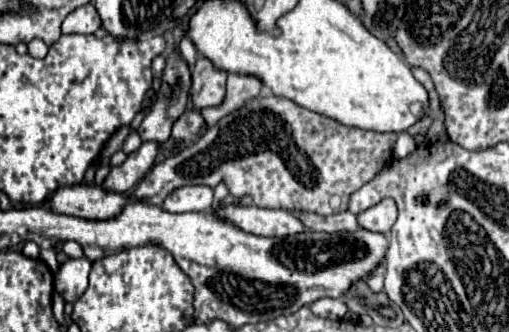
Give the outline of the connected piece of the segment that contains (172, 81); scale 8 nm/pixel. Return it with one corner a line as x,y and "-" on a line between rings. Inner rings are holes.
175,52
167,56
167,66
163,70
161,90
145,120
139,126
141,140
167,142
171,136
173,122
187,110
191,88
191,72
187,62

